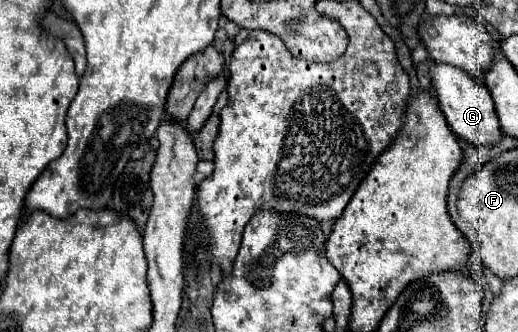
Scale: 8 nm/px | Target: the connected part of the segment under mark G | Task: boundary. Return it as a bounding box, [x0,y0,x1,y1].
[430,64,502,148]

